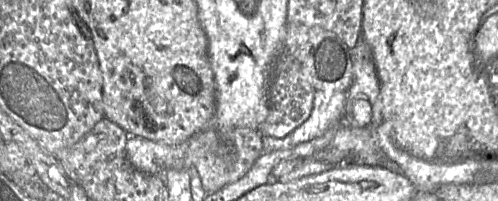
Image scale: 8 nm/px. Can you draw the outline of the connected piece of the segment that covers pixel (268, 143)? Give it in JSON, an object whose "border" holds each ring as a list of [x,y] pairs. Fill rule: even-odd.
{"border":[[[315,91],[309,118],[284,138],[262,136],[263,153],[288,150],[322,136],[328,129],[339,125],[345,114],[345,106],[346,93]]]}

